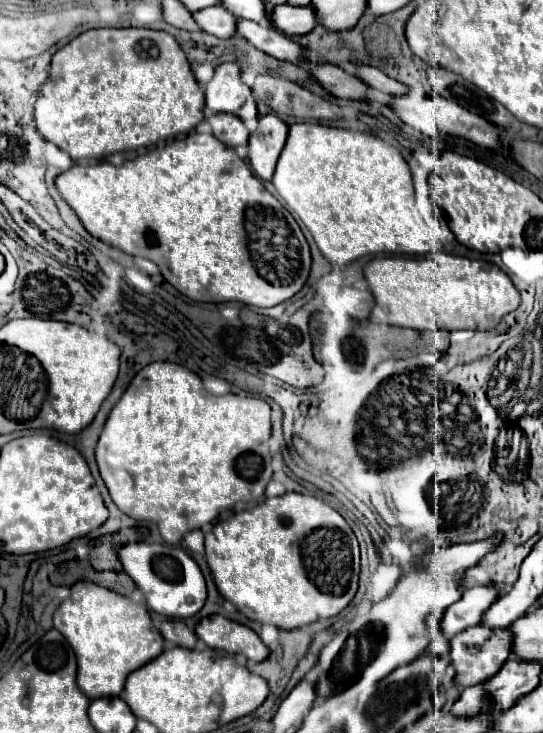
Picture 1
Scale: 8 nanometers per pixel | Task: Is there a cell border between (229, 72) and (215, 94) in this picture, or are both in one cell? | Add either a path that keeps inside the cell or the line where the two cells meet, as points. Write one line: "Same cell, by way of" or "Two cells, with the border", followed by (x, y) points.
Same cell, by way of (221, 77)

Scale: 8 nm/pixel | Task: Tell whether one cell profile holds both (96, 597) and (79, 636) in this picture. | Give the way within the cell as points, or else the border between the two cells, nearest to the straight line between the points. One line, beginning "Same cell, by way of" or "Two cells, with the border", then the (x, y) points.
Same cell, by way of (82, 628), (81, 637)

